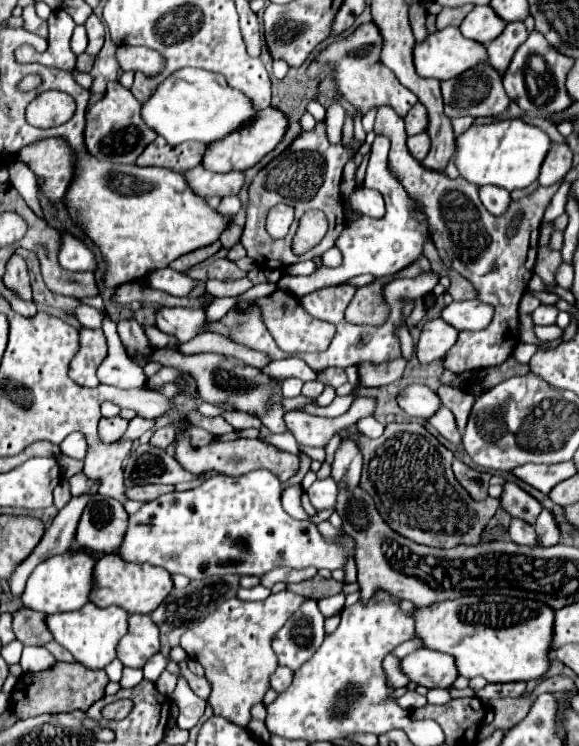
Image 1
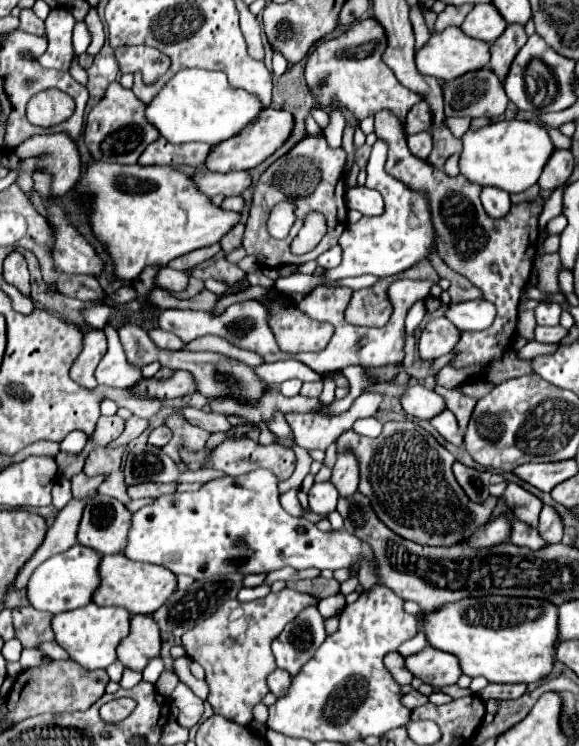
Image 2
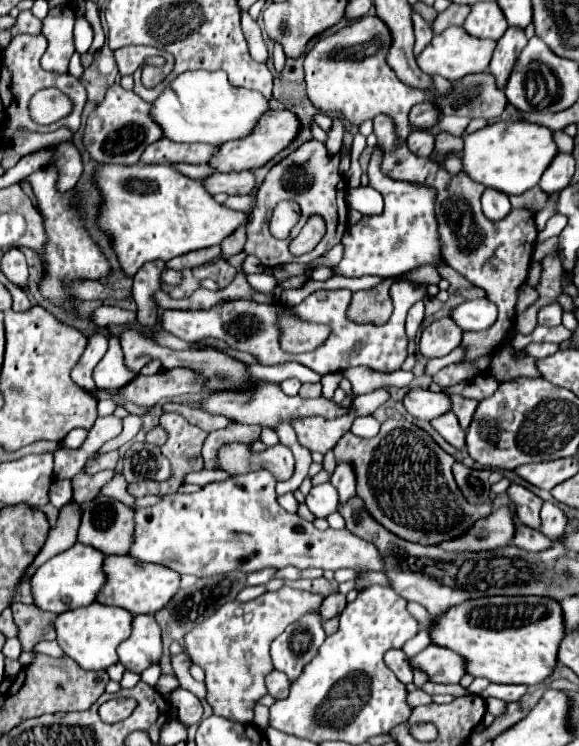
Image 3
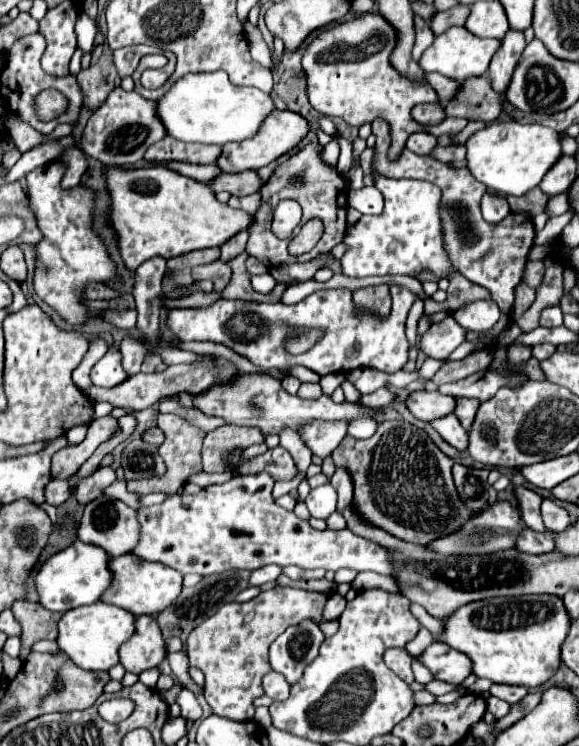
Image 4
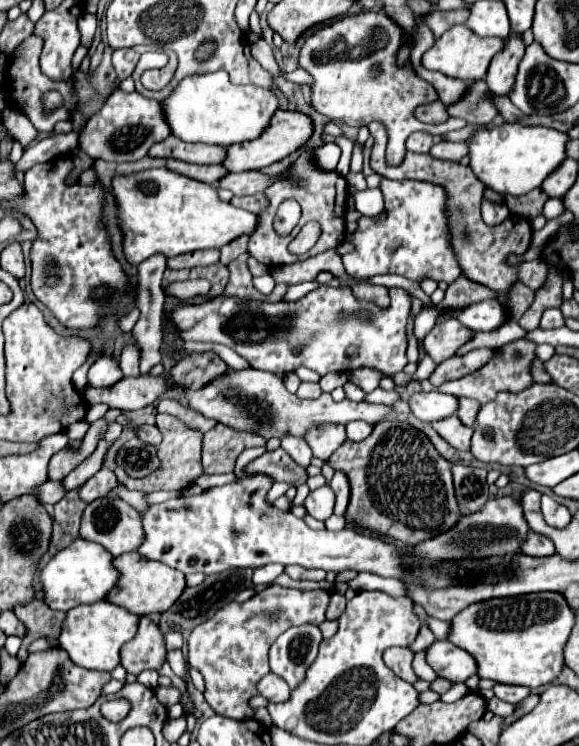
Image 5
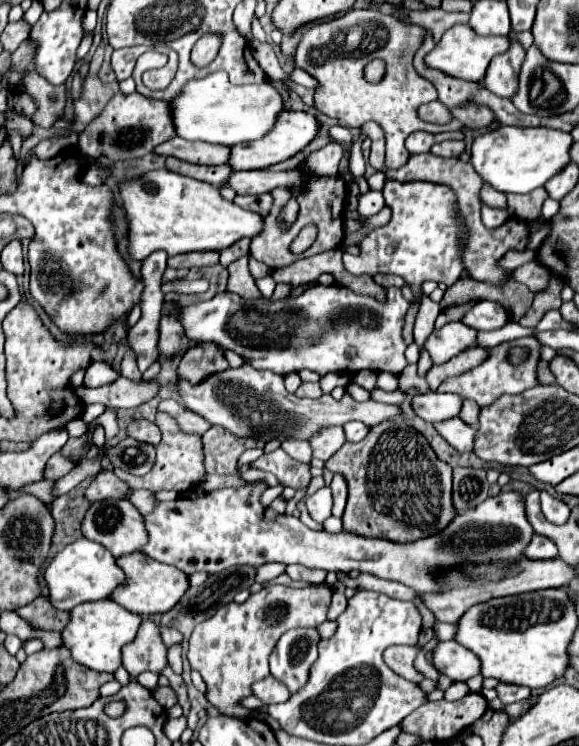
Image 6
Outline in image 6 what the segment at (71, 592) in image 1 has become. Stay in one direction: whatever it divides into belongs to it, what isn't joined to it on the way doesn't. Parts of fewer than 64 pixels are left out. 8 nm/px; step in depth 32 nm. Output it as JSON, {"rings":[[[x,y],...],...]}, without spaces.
{"rings":[[[80,538],[68,544],[44,568],[44,582],[48,588],[48,598],[52,606],[58,610],[72,610],[74,606],[82,602],[104,600],[112,594],[116,586],[120,586],[120,580],[124,580],[124,572],[116,568],[114,556],[102,544],[96,544],[86,538]]]}

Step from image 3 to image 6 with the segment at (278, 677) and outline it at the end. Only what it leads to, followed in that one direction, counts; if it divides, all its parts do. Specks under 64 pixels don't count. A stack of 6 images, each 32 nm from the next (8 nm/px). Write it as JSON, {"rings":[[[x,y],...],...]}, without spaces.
{"rings":[[[272,674],[266,676],[264,680],[256,682],[252,688],[254,688],[254,696],[262,698],[266,702],[266,706],[274,704],[274,702],[286,702],[290,698],[288,688],[280,680],[276,680]]]}

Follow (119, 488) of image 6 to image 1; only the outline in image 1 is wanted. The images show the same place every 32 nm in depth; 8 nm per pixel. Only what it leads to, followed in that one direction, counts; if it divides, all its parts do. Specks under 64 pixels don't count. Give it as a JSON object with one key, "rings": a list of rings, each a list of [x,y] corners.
{"rings":[[[80,472],[80,474],[74,474],[74,476],[68,480],[68,484],[70,484],[72,496],[80,496],[80,494],[84,494],[84,490],[88,490],[94,482],[92,482],[92,480],[86,480],[86,476]]]}

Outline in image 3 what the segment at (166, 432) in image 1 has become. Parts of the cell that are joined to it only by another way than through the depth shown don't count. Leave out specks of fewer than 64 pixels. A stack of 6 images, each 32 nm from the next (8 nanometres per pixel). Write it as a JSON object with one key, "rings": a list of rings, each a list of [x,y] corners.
{"rings":[[[156,426],[154,430],[150,430],[148,436],[146,436],[146,442],[156,444],[156,446],[162,446],[166,440],[168,440],[168,434],[166,434],[166,430],[160,428],[160,426]]]}

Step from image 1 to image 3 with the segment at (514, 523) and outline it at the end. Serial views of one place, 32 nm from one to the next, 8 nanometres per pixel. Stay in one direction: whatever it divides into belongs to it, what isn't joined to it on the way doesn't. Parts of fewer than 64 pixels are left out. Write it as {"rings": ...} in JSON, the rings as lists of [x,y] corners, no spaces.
{"rings":[[[518,524],[516,526],[516,534],[514,534],[514,540],[512,542],[514,542],[514,546],[524,548],[528,552],[540,552],[540,550],[552,546],[552,542],[546,536],[542,536],[538,530],[528,528],[524,524]]]}

